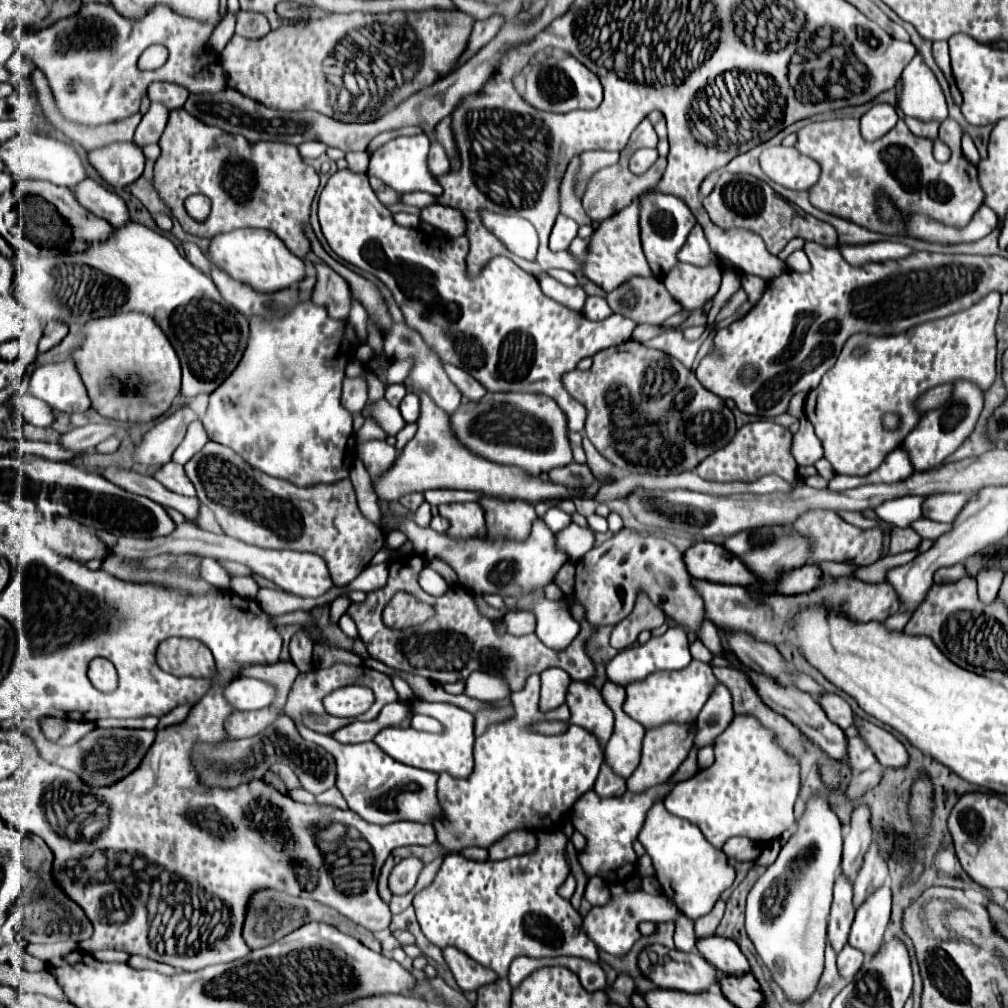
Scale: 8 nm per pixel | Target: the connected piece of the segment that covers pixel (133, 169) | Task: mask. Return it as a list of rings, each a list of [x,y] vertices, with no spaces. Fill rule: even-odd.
[[[113,143],[87,153],[89,163],[111,187],[127,187],[143,173],[145,155],[135,143]]]

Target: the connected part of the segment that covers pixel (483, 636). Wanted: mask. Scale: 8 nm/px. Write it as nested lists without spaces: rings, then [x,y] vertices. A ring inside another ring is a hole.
[[[409,555],[409,557],[397,557],[395,561],[389,563],[389,581],[385,587],[367,593],[367,599],[363,603],[351,603],[349,611],[353,611],[353,619],[357,623],[357,631],[361,641],[365,643],[369,655],[381,663],[385,663],[391,669],[413,673],[427,677],[437,683],[455,683],[455,681],[465,681],[469,673],[473,671],[489,671],[489,673],[499,673],[509,681],[509,687],[513,691],[519,691],[525,685],[525,679],[533,673],[541,673],[549,667],[561,667],[565,669],[571,679],[575,681],[587,681],[589,677],[595,675],[595,667],[591,659],[585,655],[585,639],[593,633],[593,625],[585,621],[585,611],[581,605],[573,605],[573,617],[581,623],[581,631],[575,637],[575,641],[569,645],[569,649],[557,653],[545,645],[535,635],[525,635],[525,637],[513,637],[513,635],[497,635],[495,633],[495,621],[483,617],[473,601],[473,595],[461,587],[451,587],[445,595],[441,597],[431,597],[427,595],[419,583],[419,571],[423,569],[425,561],[421,555]],[[407,591],[421,601],[429,603],[435,607],[435,617],[421,625],[419,629],[405,629],[405,631],[395,631],[383,625],[381,613],[387,601],[399,593]]]

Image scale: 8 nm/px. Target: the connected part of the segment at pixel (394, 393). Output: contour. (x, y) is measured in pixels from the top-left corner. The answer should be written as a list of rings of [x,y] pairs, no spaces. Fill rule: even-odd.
[[[403,383],[387,385],[387,389],[385,389],[385,399],[387,399],[393,407],[399,407],[401,399],[405,397],[405,393],[407,393],[407,389],[405,389],[405,385],[403,385]]]

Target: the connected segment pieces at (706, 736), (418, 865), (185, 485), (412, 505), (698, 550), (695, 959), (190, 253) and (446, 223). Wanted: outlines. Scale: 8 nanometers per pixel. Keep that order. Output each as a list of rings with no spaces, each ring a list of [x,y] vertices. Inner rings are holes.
[[[717,685],[711,699],[705,703],[697,717],[697,737],[695,747],[707,747],[713,745],[715,739],[727,729],[729,721],[733,721],[733,709],[731,709],[731,695],[725,689],[725,685]]]
[[[407,857],[397,863],[389,875],[389,889],[393,895],[405,895],[415,887],[415,881],[423,869],[423,863],[415,857]]]
[[[169,461],[165,463],[161,469],[155,471],[153,475],[157,481],[161,481],[161,485],[165,485],[169,491],[173,493],[179,493],[179,495],[189,495],[189,497],[195,497],[195,489],[191,485],[191,481],[187,479],[185,471],[181,465]]]
[[[411,493],[411,495],[407,495],[407,497],[401,497],[399,503],[405,505],[405,509],[409,509],[409,513],[415,513],[417,507],[423,503],[423,495],[421,495],[421,493]]]
[[[699,541],[691,545],[683,553],[683,561],[695,579],[741,587],[757,585],[757,577],[735,555],[711,541]]]
[[[647,945],[639,953],[639,969],[657,987],[679,989],[679,991],[687,991],[687,993],[699,993],[699,991],[709,989],[709,985],[717,983],[713,965],[709,965],[701,955],[669,949],[669,947],[663,947],[663,945]]]
[[[183,243],[183,251],[185,251],[185,257],[187,257],[197,269],[203,269],[203,273],[209,275],[209,271],[211,271],[211,261],[201,253],[201,249],[199,249],[195,243]]]
[[[435,203],[435,205],[421,209],[419,217],[421,217],[421,221],[431,223],[435,229],[439,229],[451,237],[465,235],[465,217],[457,209],[449,209],[449,207]]]

